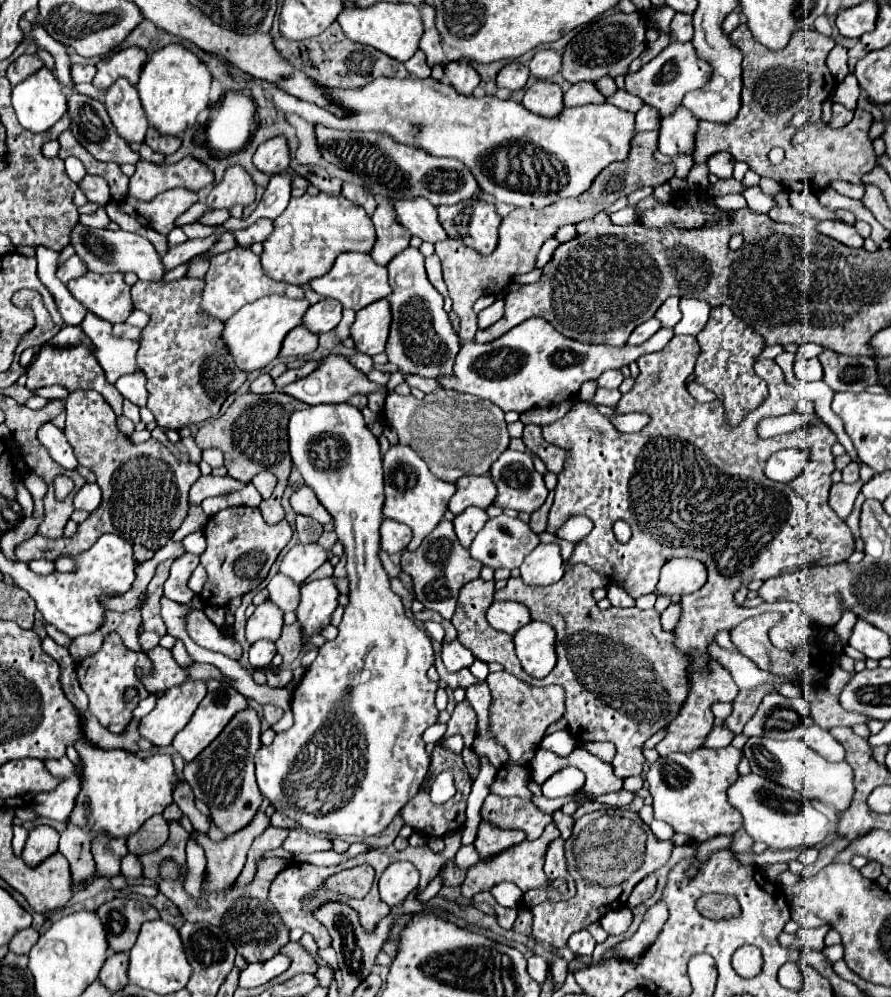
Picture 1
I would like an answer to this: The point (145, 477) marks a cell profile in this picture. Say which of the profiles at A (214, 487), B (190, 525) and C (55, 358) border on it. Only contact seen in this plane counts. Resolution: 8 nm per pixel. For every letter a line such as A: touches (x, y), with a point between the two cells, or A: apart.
A: touches (189, 490)
B: touches (181, 523)
C: touches (100, 395)

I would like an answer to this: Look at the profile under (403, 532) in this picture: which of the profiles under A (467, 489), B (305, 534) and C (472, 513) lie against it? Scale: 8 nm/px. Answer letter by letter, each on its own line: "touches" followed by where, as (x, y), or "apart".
A: apart
B: apart
C: apart

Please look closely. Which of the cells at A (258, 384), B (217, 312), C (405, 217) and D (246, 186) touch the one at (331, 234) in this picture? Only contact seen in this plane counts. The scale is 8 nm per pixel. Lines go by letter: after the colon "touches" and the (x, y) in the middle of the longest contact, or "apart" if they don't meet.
A: apart
B: touches (275, 279)
C: apart
D: apart

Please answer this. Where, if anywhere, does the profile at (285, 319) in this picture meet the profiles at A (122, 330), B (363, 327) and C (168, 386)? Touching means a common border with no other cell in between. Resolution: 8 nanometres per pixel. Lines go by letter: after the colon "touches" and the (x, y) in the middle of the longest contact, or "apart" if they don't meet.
A: apart
B: apart
C: touches (227, 352)

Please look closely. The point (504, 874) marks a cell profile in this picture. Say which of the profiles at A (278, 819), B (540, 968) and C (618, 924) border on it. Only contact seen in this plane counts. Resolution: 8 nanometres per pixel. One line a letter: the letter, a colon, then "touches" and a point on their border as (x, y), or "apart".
A: apart
B: apart
C: apart

